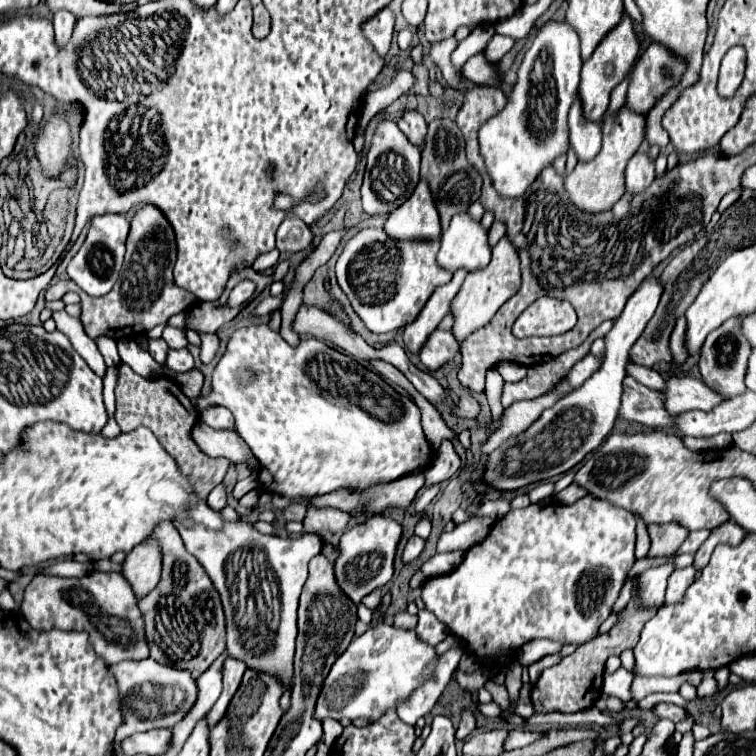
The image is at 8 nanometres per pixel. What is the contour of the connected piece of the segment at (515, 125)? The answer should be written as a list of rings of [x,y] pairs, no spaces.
[[[547,21],[535,35],[519,67],[517,85],[505,109],[479,131],[481,155],[495,189],[505,197],[523,195],[543,167],[569,149],[567,111],[579,87],[579,39],[565,21]]]

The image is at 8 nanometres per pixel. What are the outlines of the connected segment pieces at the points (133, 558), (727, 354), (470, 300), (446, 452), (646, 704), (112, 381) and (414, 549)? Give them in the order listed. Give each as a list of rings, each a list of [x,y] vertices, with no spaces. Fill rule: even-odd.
[[[147,539],[131,553],[127,553],[123,563],[123,577],[129,581],[139,599],[157,587],[161,577],[161,559],[161,547],[155,539]]]
[[[731,317],[727,319],[721,327],[711,331],[701,347],[701,357],[699,357],[699,373],[701,379],[707,387],[713,391],[725,395],[725,399],[731,399],[733,395],[741,395],[745,391],[745,371],[747,371],[747,359],[751,355],[751,345],[741,333],[741,321],[743,317]]]
[[[503,237],[495,247],[493,247],[493,257],[491,263],[481,269],[481,271],[471,271],[465,277],[465,283],[461,287],[461,291],[457,293],[457,297],[451,303],[451,313],[455,317],[455,325],[453,325],[453,335],[457,337],[457,341],[465,339],[467,335],[471,335],[473,331],[477,331],[479,327],[483,327],[485,323],[491,321],[491,317],[497,313],[497,309],[511,299],[521,287],[521,271],[519,271],[519,255],[517,249],[513,247],[513,243]]]
[[[444,440],[441,443],[431,463],[431,467],[425,471],[425,483],[427,485],[435,485],[435,483],[443,483],[447,479],[451,479],[461,467],[461,461],[457,457],[457,453],[453,451],[453,445],[450,440]]]
[[[655,692],[647,695],[647,697],[643,698],[639,703],[638,707],[643,710],[651,709],[654,705],[660,702],[673,703],[678,706],[682,706],[685,708],[687,705],[687,701],[684,700],[679,693],[660,693]]]
[[[117,367],[107,369],[107,375],[103,379],[103,400],[110,417],[114,416],[116,411],[115,385],[117,385]]]
[[[413,535],[413,537],[407,541],[405,549],[403,549],[403,555],[401,555],[403,565],[407,565],[407,563],[411,563],[413,559],[417,559],[417,557],[419,557],[419,553],[423,551],[423,545],[425,545],[425,541],[423,541],[421,537]]]

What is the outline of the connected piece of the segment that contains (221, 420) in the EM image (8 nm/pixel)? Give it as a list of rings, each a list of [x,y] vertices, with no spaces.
[[[211,407],[207,409],[201,419],[211,427],[211,429],[217,429],[217,431],[237,431],[235,427],[235,421],[233,421],[233,415],[225,409],[225,407]]]

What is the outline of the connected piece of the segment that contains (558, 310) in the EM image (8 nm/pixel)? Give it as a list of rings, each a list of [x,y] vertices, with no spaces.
[[[537,299],[525,313],[515,321],[513,335],[517,339],[533,335],[561,335],[575,327],[577,315],[567,301],[559,299]]]

